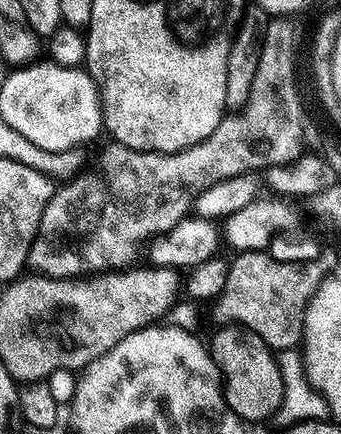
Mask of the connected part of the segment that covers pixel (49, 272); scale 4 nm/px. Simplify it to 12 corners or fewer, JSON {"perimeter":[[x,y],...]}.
{"perimeter":[[295,34],[181,153],[108,143],[42,211],[27,268],[135,266],[214,183],[305,152]]}

